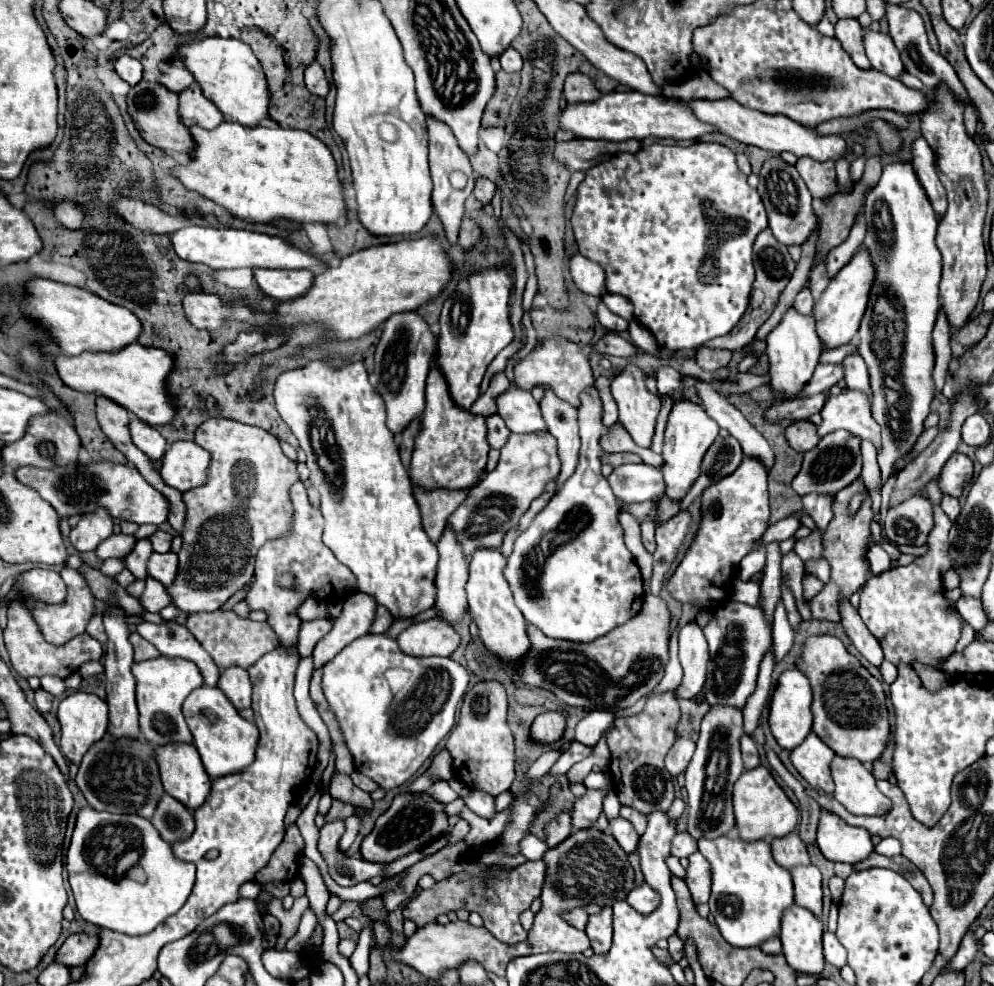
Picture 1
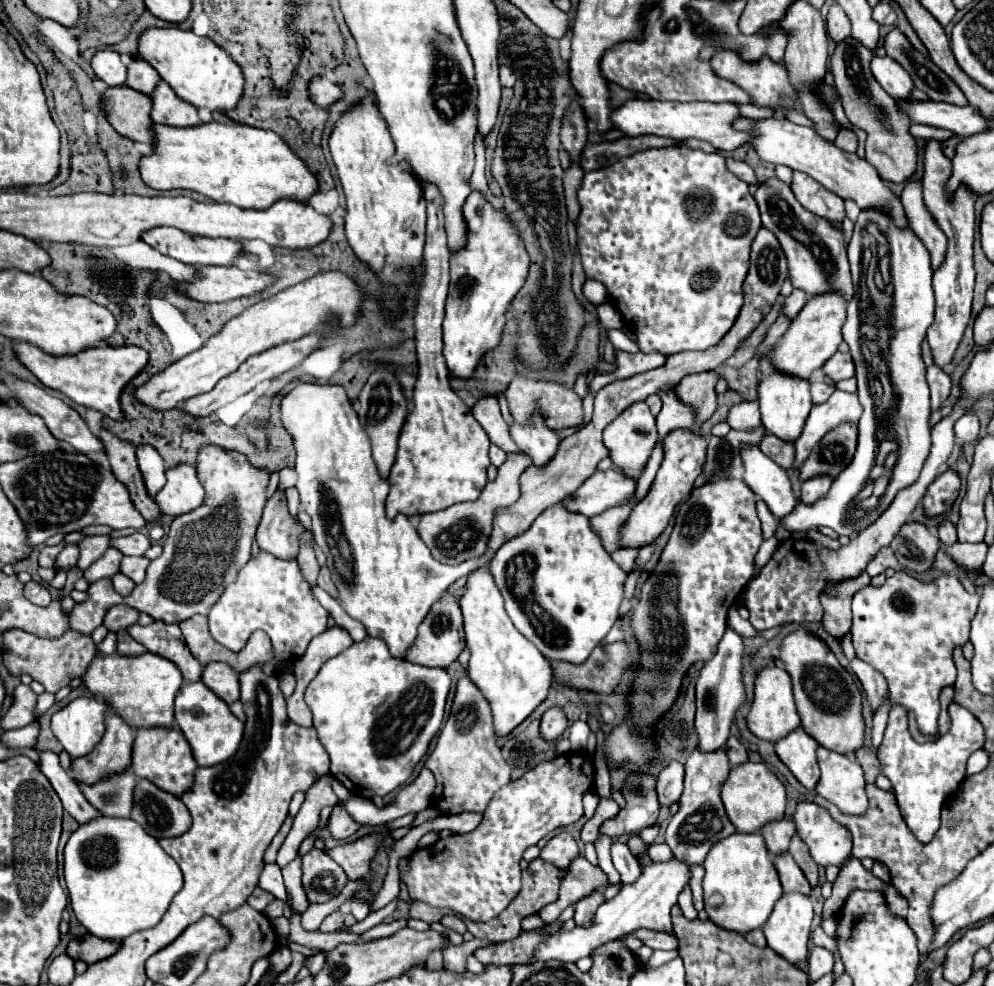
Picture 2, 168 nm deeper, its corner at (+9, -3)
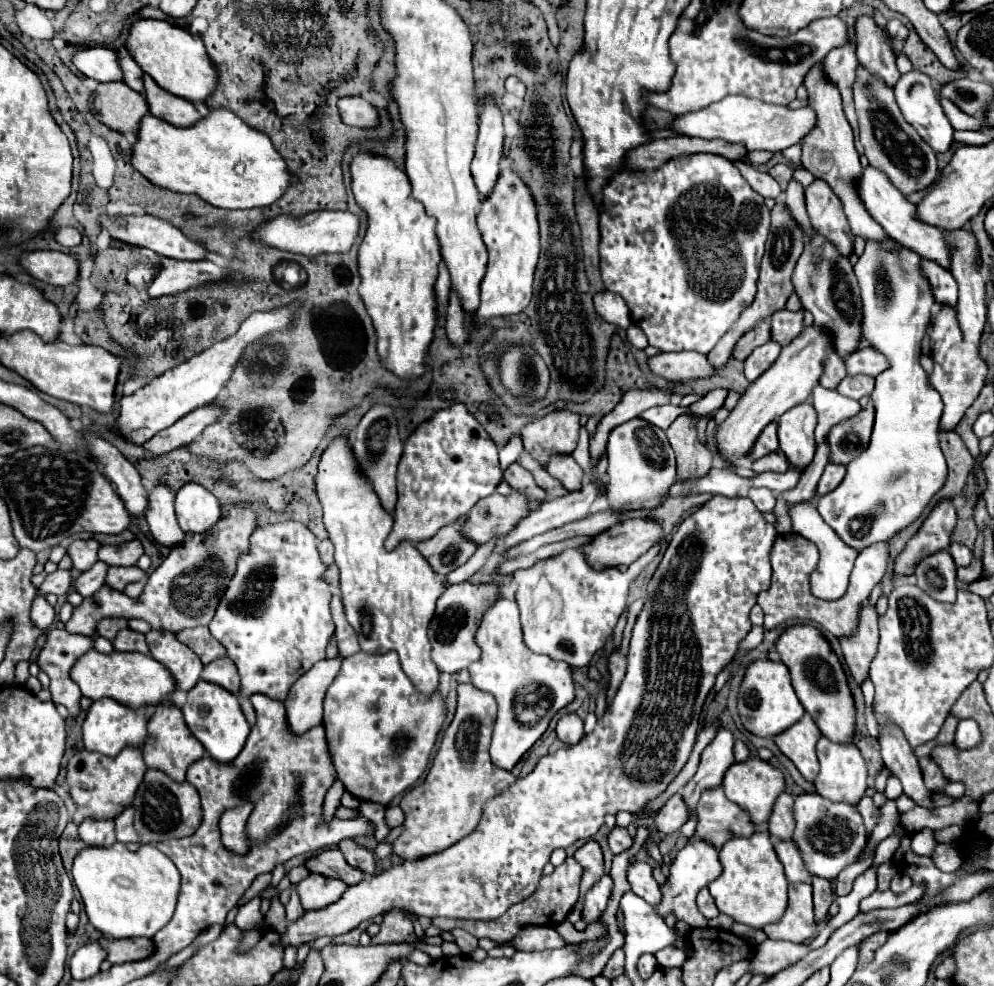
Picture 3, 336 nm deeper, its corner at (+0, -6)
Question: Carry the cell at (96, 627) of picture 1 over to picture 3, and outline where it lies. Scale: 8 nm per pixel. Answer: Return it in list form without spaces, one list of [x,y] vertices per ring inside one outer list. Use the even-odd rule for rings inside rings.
[[[234,506],[228,514],[228,518],[222,518],[208,534],[186,534],[184,546],[180,546],[180,550],[170,550],[168,558],[164,558],[164,562],[150,574],[146,590],[140,598],[128,598],[122,592],[116,592],[108,586],[102,586],[94,596],[84,598],[80,606],[74,608],[72,618],[66,622],[66,630],[70,634],[84,634],[84,636],[94,636],[96,634],[96,622],[100,618],[142,618],[146,620],[152,628],[162,628],[162,630],[170,630],[170,632],[180,632],[184,628],[196,628],[196,626],[208,626],[208,622],[214,618],[216,606],[232,578],[232,574],[236,572],[236,558],[238,554],[242,554],[248,548],[248,538],[252,534],[252,530],[256,528],[256,514],[252,512],[250,506]]]

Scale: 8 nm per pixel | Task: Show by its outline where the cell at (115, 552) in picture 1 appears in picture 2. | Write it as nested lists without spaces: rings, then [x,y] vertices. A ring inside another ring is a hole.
[[[87,537],[79,543],[81,547],[81,557],[77,567],[79,569],[87,569],[91,563],[95,563],[99,557],[103,557],[103,553],[111,547],[111,537]]]

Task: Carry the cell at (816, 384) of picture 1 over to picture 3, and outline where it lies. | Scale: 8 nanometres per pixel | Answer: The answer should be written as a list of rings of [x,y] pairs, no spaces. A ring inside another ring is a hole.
[[[868,346],[868,348],[860,348],[856,354],[850,354],[846,360],[846,368],[848,368],[848,374],[872,374],[872,376],[878,376],[880,372],[884,372],[890,364],[886,360],[886,356]]]

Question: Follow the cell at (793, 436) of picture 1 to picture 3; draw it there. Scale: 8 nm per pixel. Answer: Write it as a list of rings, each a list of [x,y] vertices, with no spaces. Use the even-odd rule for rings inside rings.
[[[778,450],[778,452],[772,452],[772,454],[756,460],[752,464],[752,470],[756,474],[762,474],[762,472],[786,472],[788,470],[788,464],[786,464],[784,454]]]

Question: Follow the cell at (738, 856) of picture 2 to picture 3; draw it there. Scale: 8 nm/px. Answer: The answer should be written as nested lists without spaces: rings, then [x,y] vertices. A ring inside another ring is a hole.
[[[754,832],[750,838],[728,840],[720,850],[720,862],[724,870],[714,882],[710,882],[708,890],[722,914],[728,914],[736,922],[752,928],[762,928],[782,918],[788,898],[788,880],[780,860],[776,858],[768,832]]]

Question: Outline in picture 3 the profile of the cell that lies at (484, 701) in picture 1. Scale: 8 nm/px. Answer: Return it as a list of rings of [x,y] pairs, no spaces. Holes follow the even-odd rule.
[[[470,682],[458,686],[456,714],[444,732],[442,744],[432,760],[432,768],[428,770],[424,782],[414,786],[400,800],[400,808],[404,810],[406,820],[404,820],[404,830],[402,830],[400,838],[392,844],[394,856],[398,856],[402,860],[420,860],[420,858],[426,858],[426,856],[432,856],[436,852],[450,848],[452,844],[456,844],[458,840],[462,840],[476,828],[476,824],[480,822],[480,816],[482,816],[484,802],[488,802],[488,798],[504,792],[516,780],[512,772],[500,770],[500,768],[492,766],[492,762],[490,762],[488,748],[490,748],[490,734],[492,734],[494,718],[496,718],[496,700],[492,698],[492,694],[476,690]]]

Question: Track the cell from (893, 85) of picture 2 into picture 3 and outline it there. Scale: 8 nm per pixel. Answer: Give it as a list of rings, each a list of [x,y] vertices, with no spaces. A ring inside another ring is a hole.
[[[912,70],[910,74],[904,74],[900,78],[900,82],[894,86],[894,94],[896,94],[896,102],[898,102],[904,118],[918,130],[918,134],[924,138],[924,142],[934,152],[946,152],[954,142],[954,128],[952,128],[950,120],[946,118],[946,114],[938,102],[932,80],[926,74]]]

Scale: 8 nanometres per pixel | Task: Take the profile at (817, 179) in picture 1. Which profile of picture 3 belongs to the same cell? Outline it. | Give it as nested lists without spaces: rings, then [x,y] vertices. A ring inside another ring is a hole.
[[[814,180],[806,188],[806,208],[808,208],[808,216],[810,216],[814,230],[818,234],[822,234],[840,254],[850,256],[852,248],[854,248],[854,238],[852,238],[852,234],[848,234],[848,220],[844,218],[844,210],[840,210],[840,200],[836,198],[836,194],[832,194],[832,190],[828,190],[826,182]]]

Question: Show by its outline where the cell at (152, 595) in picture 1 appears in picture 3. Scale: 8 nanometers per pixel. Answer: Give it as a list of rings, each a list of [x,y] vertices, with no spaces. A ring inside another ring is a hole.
[[[102,618],[98,622],[98,626],[96,626],[96,634],[104,636],[104,638],[108,638],[112,642],[116,638],[116,632],[126,628],[126,626],[128,626],[126,618]]]

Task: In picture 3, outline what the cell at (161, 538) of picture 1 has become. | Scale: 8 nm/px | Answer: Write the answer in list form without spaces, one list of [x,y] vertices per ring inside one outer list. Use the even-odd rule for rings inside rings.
[[[132,540],[120,546],[102,546],[98,550],[98,560],[108,566],[134,566],[142,554],[142,544],[138,540]]]

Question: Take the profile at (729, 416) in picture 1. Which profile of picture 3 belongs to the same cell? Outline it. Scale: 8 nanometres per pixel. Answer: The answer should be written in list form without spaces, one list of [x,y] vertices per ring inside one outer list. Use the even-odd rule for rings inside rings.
[[[814,504],[794,506],[790,510],[790,518],[792,518],[794,532],[796,534],[802,534],[810,542],[814,542],[816,548],[820,550],[818,566],[810,574],[810,592],[816,598],[820,598],[820,600],[838,600],[840,596],[844,596],[844,592],[848,588],[848,578],[850,578],[850,572],[852,572],[852,566],[854,566],[854,560],[856,560],[858,552],[852,550],[850,546],[844,546],[842,538],[822,520],[822,516],[818,514],[818,510],[816,510]]]

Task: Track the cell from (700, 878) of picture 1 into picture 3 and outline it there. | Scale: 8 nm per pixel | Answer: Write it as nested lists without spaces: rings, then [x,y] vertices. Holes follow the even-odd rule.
[[[702,890],[702,892],[698,894],[698,908],[700,908],[700,912],[702,912],[706,918],[716,918],[716,916],[720,914],[718,908],[716,908],[716,904],[714,904],[714,898],[710,896],[708,890]]]

